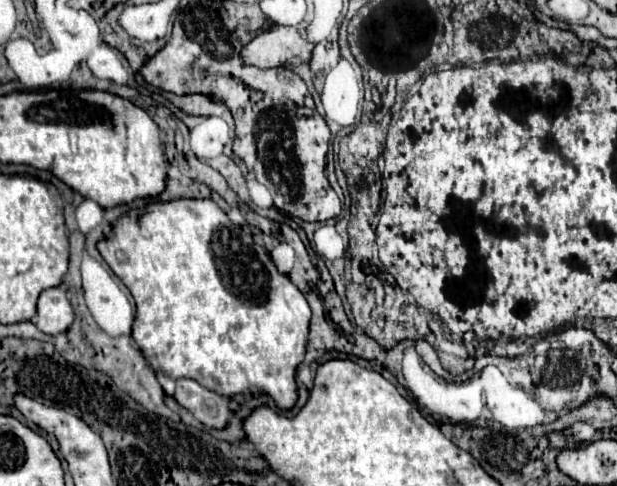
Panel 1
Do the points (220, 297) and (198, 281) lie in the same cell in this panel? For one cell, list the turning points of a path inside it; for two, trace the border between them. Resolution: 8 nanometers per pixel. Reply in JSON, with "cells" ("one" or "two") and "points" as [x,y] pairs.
{"cells":"one","points":[[215,295]]}

